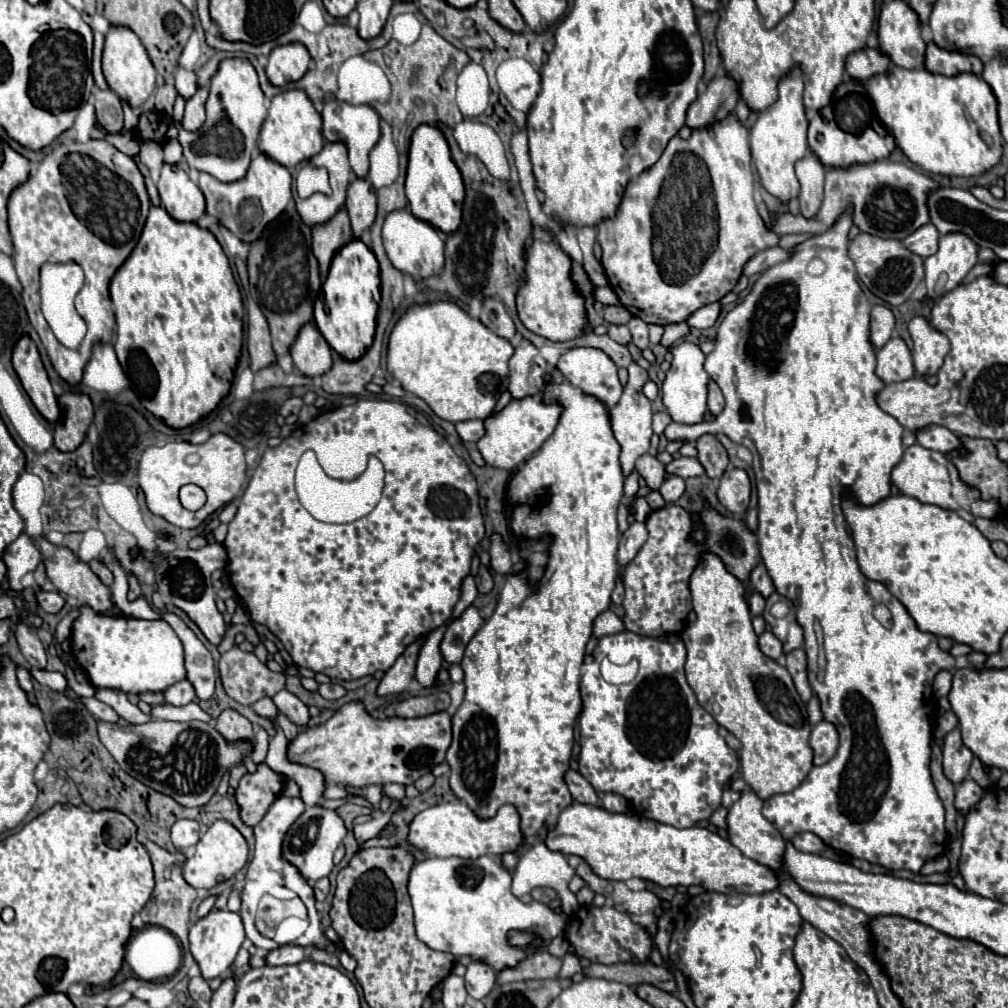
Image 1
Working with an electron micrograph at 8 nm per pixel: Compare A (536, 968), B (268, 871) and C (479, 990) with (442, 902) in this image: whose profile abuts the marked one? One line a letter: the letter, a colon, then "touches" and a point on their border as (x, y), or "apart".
A: touches (512, 966)
B: apart
C: touches (486, 962)

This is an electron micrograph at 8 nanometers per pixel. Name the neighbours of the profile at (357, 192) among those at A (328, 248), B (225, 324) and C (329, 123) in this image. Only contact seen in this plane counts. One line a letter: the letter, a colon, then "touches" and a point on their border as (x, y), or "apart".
A: touches (349, 220)
B: apart
C: touches (359, 177)

